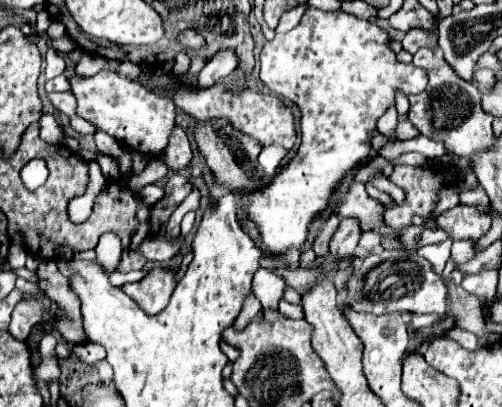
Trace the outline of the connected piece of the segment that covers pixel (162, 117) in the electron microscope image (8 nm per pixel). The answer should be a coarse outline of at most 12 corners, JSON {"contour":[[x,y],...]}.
{"contour":[[102,69],[68,75],[76,113],[160,157],[176,105]]}

